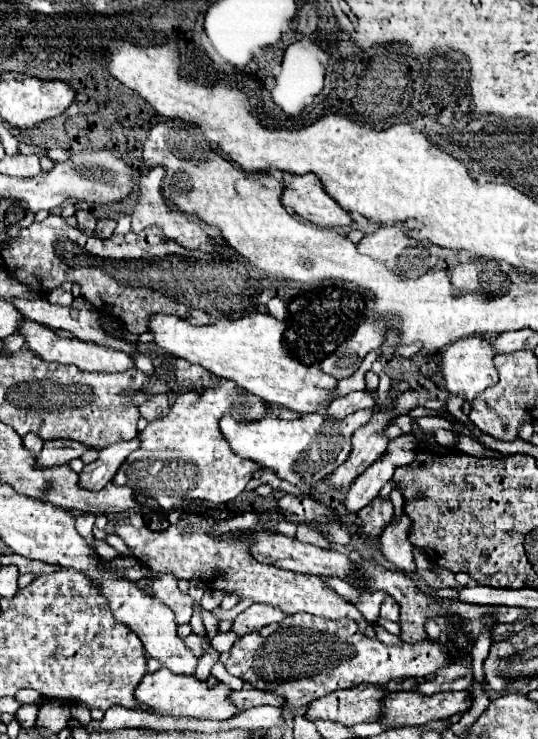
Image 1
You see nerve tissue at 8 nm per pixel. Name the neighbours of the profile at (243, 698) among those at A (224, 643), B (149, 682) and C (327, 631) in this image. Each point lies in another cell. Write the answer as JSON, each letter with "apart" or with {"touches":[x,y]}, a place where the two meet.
{"A":"apart","B":{"touches":[231,701]},"C":{"touches":[268,691]}}

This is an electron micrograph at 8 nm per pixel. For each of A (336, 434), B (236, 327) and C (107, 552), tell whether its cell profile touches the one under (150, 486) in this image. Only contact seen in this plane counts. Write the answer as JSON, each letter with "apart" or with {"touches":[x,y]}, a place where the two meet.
{"A":{"touches":[241,419]},"B":{"touches":[250,392]},"C":"apart"}

